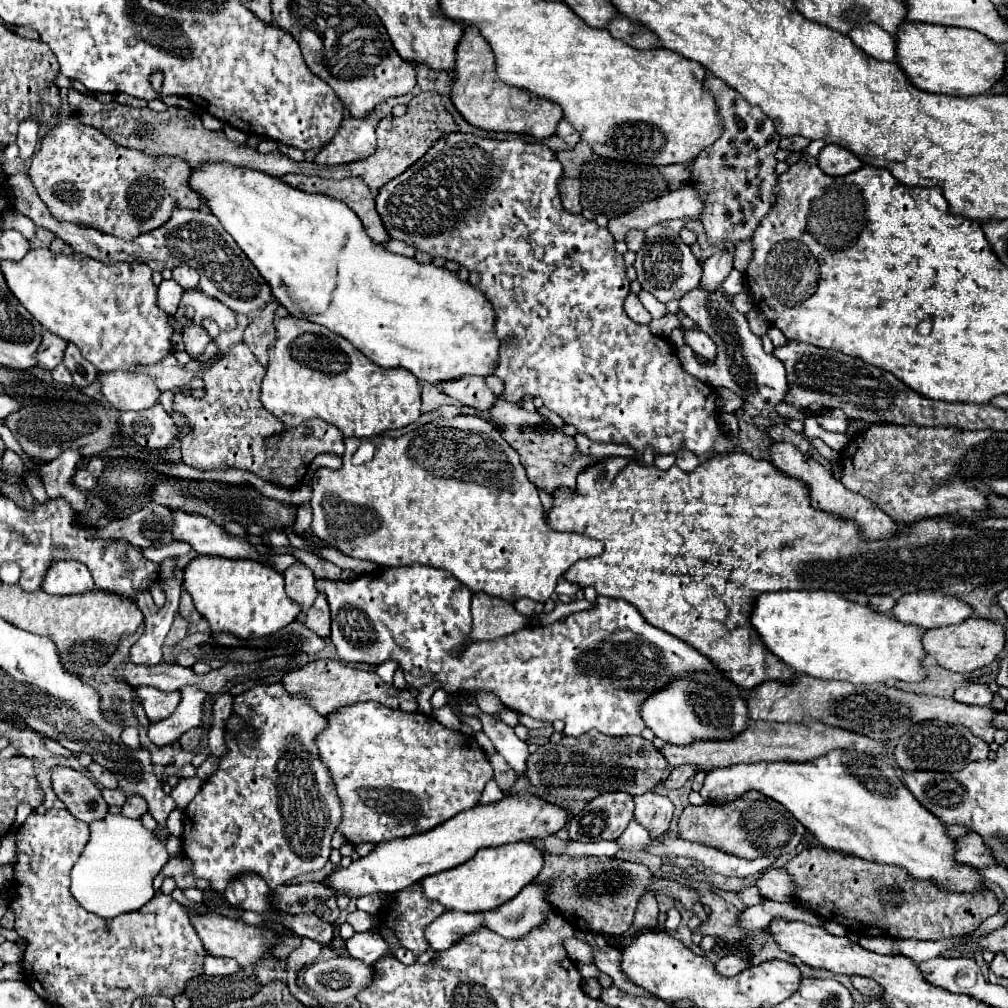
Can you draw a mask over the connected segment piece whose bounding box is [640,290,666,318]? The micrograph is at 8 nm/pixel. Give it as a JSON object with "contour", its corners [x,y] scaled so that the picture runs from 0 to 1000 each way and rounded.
{"contour":[[[635,290],[635,300],[639,302],[639,306],[649,313],[649,315],[657,315],[661,312],[661,304],[657,300],[653,300],[645,290]]]}

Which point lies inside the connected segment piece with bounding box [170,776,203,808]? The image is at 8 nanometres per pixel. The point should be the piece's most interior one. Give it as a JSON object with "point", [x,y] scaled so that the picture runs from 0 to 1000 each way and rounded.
{"point":[186,782]}

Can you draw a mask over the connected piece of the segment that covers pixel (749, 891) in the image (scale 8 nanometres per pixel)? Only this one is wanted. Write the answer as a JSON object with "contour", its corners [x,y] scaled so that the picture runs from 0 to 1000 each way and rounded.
{"contour":[[[750,879],[738,881],[738,883],[734,883],[732,887],[734,887],[736,895],[738,895],[738,897],[742,897],[742,899],[748,899],[748,897],[754,897],[754,895],[758,895],[758,889],[754,887],[754,883],[752,883]]]}

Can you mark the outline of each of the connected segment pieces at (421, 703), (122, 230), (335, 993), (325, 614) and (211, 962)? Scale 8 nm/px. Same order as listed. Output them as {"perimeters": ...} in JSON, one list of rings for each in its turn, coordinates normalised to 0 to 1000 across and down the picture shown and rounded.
{"perimeters":[[[[433,677],[423,679],[421,683],[415,683],[413,694],[415,694],[415,704],[417,704],[419,708],[425,708],[425,704],[427,704],[427,692],[429,692],[429,688],[431,688],[435,683],[437,683],[437,679],[433,679]]],[[[73,115],[62,117],[52,129],[44,133],[40,149],[32,155],[30,175],[36,183],[38,194],[46,200],[48,208],[58,218],[89,224],[121,238],[133,238],[135,234],[165,222],[175,206],[198,206],[198,196],[187,187],[188,163],[185,159],[175,155],[147,155],[131,147],[121,147],[109,135],[77,121]]],[[[333,948],[323,954],[302,960],[302,972],[308,984],[317,992],[343,994],[357,986],[371,972],[371,958],[349,948]]],[[[315,589],[315,593],[312,595],[310,603],[304,607],[302,619],[319,633],[327,631],[327,603],[321,589]]],[[[204,948],[202,966],[206,966],[206,968],[228,968],[228,966],[232,966],[234,962],[238,962],[238,958],[236,958],[234,952],[230,952],[230,950]]]]}

